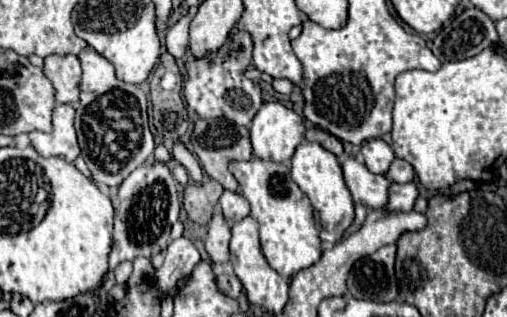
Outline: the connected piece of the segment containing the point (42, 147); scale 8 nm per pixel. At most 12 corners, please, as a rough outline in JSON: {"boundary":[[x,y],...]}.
{"boundary":[[54,107],[54,131],[32,131],[42,157],[72,163],[80,155],[74,107]]}

